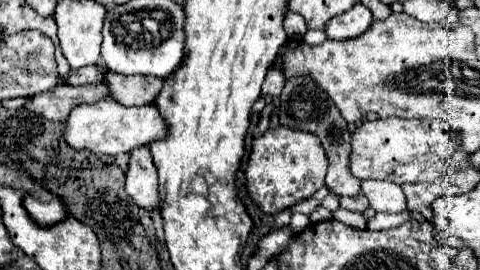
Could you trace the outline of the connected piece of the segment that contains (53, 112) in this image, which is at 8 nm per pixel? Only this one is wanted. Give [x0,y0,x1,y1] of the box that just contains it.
[29,84,109,122]

